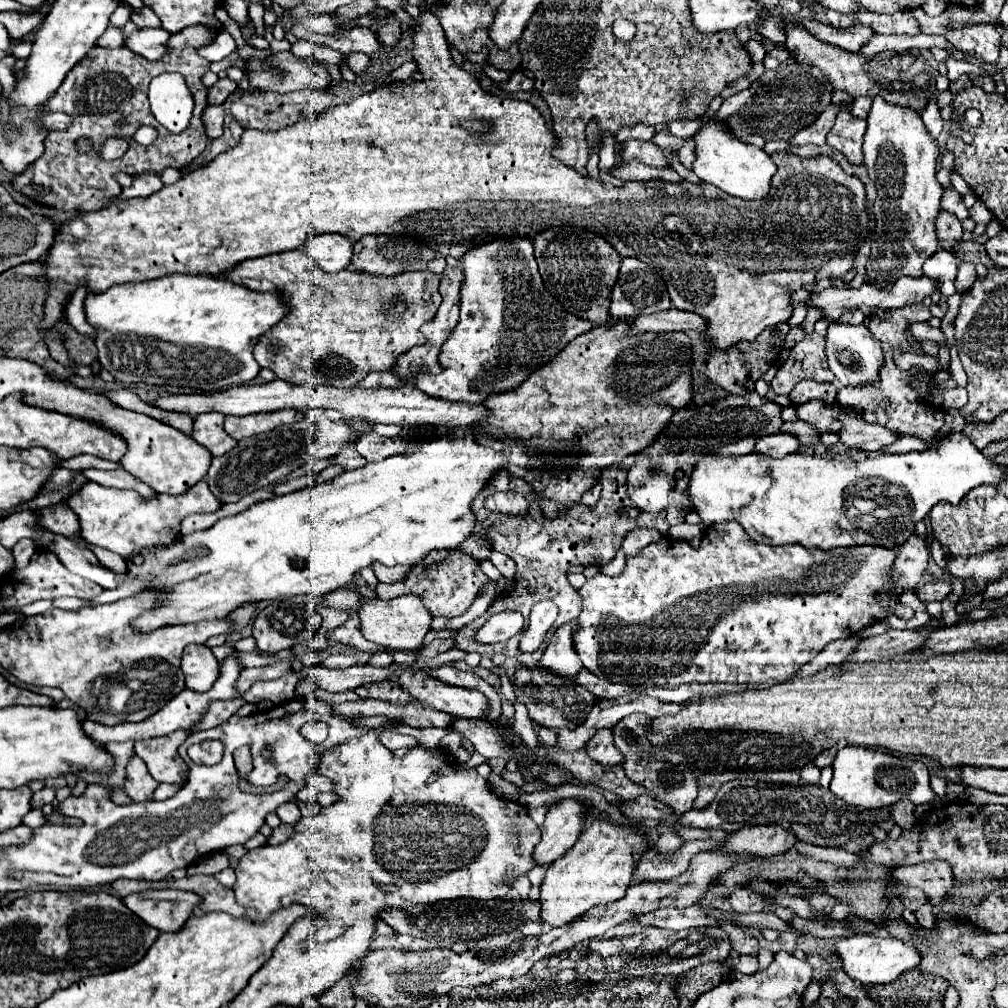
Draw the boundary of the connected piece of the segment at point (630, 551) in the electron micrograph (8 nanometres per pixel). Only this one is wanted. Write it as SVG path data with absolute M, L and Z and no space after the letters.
M636 528L636 530L632 530L632 532L626 534L621 548L627 556L634 556L634 554L638 554L642 548L646 548L648 544L656 542L656 538L658 538L658 532L656 532L656 530Z

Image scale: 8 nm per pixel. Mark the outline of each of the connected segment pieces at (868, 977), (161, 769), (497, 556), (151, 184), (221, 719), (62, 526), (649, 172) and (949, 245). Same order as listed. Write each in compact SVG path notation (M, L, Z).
M856 934L850 938L840 938L834 944L836 954L844 962L844 970L848 976L858 980L864 986L882 986L888 982L894 982L900 974L918 968L920 954L912 944L906 944L898 938L880 938L880 936L868 936L868 934Z
M172 732L172 736L158 736L158 738L148 738L148 740L138 740L134 744L136 756L140 756L148 772L156 782L166 782L166 784L184 784L188 778L188 768L184 760L178 756L178 746L184 742L184 738L190 732Z
M492 552L490 554L490 562L502 572L504 578L512 578L516 574L516 562L510 560L510 556L506 556L502 552Z
M140 174L134 178L134 184L130 188L122 188L122 194L120 198L122 200L130 200L130 198L136 198L136 196L150 196L154 194L156 190L160 190L164 186L160 174Z
M240 698L228 700L228 702L216 702L216 704L212 704L212 708L206 712L206 716L204 716L202 722L198 724L198 728L212 728L212 726L224 724L242 704L244 704L244 700L240 700Z
M60 502L56 506L50 506L50 508L44 508L40 510L42 516L44 516L44 526L48 530L52 530L54 534L64 534L64 536L70 536L70 534L76 534L78 532L78 520L74 516L74 512L66 506L66 502Z
M632 162L632 164L616 164L612 170L614 176L620 180L668 180L668 182L680 182L682 178L670 168L650 168L642 162Z
M940 210L938 218L936 218L936 232L938 232L938 240L940 240L940 246L944 250L952 250L958 240L962 238L962 226L960 226L960 220L956 220L956 216L948 210Z

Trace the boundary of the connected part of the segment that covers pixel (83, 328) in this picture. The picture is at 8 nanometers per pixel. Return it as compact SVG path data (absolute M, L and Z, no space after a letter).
M85 286L79 287L71 297L68 305L66 306L66 316L69 324L80 334L90 336L93 340L96 338L94 327L90 326L86 320L83 311L83 301L87 294Z

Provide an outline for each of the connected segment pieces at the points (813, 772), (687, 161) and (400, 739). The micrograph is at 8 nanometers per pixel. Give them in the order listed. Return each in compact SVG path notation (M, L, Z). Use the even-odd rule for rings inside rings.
M808 764L808 766L804 766L801 769L800 776L802 782L806 782L806 784L818 784L818 780L820 780L820 768L814 766L814 764Z
M690 136L690 138L684 140L682 148L678 150L678 154L680 154L680 162L682 162L686 168L692 166L692 148L694 148L694 144L692 144L692 136Z
M380 732L380 742L382 742L388 750L398 750L400 748L412 748L417 746L418 740L408 735Z

